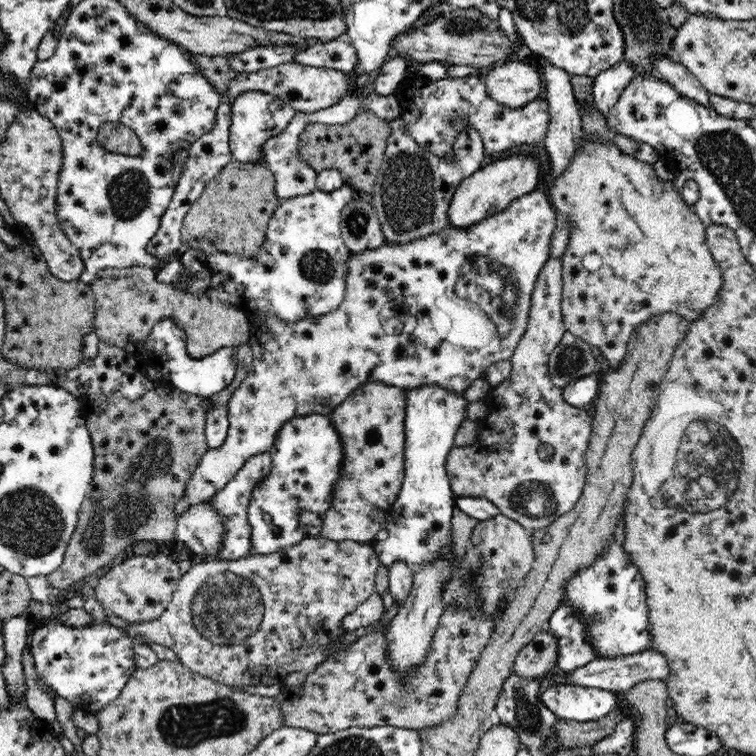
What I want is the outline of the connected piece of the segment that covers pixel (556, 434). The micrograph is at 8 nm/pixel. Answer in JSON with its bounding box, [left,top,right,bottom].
[445,257,592,532]

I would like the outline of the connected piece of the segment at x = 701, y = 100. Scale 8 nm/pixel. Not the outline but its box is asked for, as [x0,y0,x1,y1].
[652,57,710,108]

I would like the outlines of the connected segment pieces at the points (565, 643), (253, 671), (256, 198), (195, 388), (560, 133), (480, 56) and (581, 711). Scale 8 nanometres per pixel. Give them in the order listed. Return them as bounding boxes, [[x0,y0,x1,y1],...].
[[546,600,602,673],[126,537,379,688],[180,158,281,258],[146,317,238,398],[538,61,585,173],[392,8,514,68],[540,685,618,722]]

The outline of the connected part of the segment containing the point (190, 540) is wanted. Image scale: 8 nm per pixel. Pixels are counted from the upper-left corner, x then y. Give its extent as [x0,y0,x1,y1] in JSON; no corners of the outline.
[175,503,229,555]

